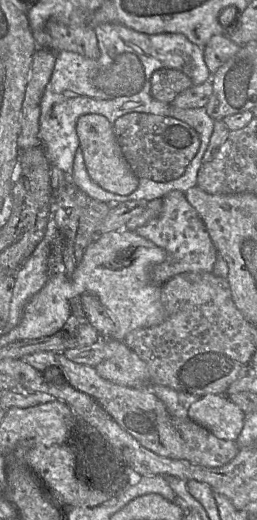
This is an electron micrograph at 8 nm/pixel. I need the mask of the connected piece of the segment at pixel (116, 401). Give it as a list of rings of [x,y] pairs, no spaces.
[[[36,352],[21,359],[42,373],[47,367],[55,366],[64,376],[63,383],[93,398],[141,446],[159,456],[184,459],[205,467],[222,467],[231,462],[238,453],[236,442],[218,439],[189,418],[171,415],[164,403],[152,392],[151,384],[139,388],[115,384],[102,378],[95,367],[75,363],[66,358],[63,352]]]

